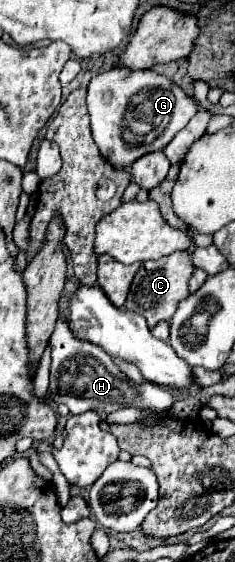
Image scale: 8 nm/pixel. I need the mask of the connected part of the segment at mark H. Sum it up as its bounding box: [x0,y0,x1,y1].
[50,311,174,415]

